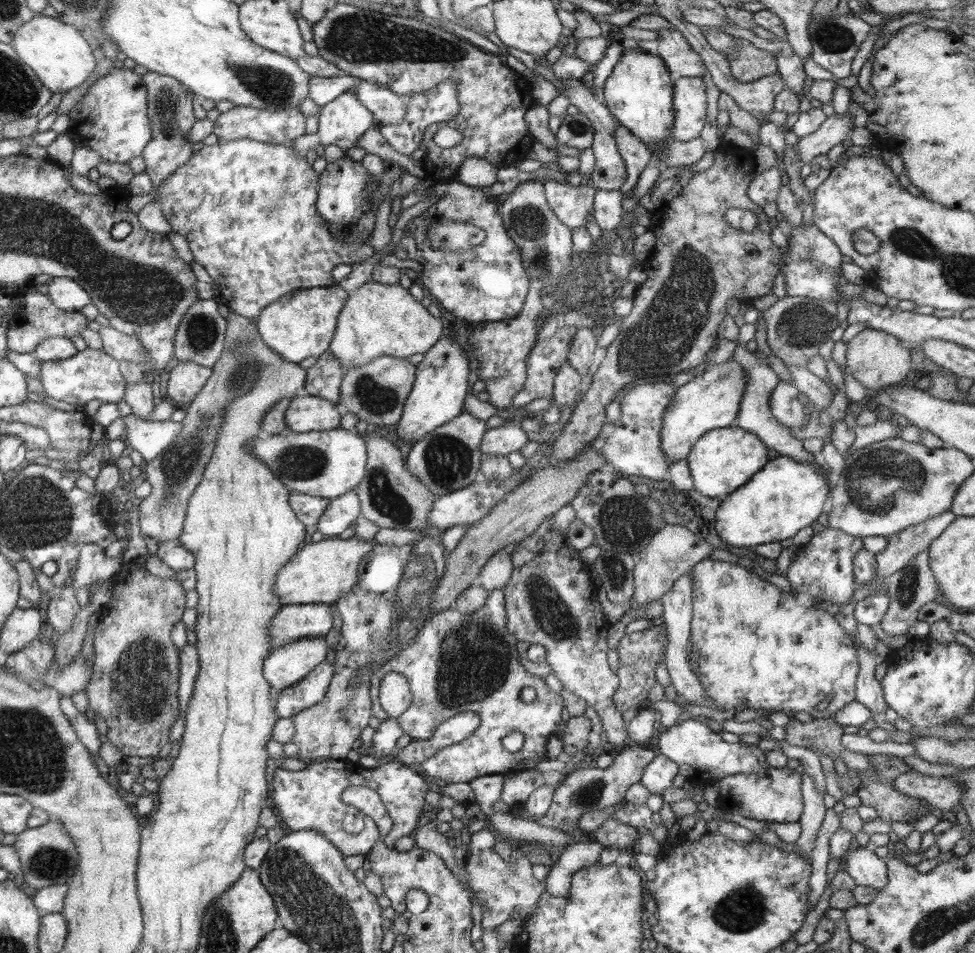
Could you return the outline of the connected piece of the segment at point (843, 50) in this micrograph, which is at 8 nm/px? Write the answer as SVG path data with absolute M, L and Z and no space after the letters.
M840 9L832 16L826 19L811 19L810 36L812 41L812 58L816 64L825 66L835 79L846 78L850 76L850 66L852 66L852 58L856 56L860 44L866 40L866 36L870 34L870 24L864 22L858 17L845 9Z

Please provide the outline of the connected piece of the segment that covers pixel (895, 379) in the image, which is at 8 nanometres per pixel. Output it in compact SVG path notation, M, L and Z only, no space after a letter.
M866 327L853 339L847 342L846 367L854 379L871 392L886 391L890 386L902 382L910 372L910 350L902 346L899 338Z

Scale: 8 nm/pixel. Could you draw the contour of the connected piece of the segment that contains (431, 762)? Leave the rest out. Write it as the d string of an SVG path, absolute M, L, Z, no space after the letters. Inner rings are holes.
M494 589L488 593L488 599L486 599L486 603L480 607L480 609L476 609L476 611L472 613L461 613L458 609L452 607L444 612L435 613L432 619L428 619L422 627L420 627L420 631L416 633L416 637L414 643L411 646L405 648L400 653L396 653L396 656L392 657L392 659L386 661L383 665L380 665L380 668L376 669L372 675L370 675L370 685L371 685L371 700L372 700L372 716L379 718L381 721L389 718L388 713L382 708L379 702L379 688L380 682L382 682L382 678L384 675L389 672L398 672L398 674L402 674L402 676L406 676L408 680L408 684L410 684L410 692L412 692L412 704L406 711L402 712L402 714L397 718L398 724L400 724L400 728L404 730L408 736L411 736L412 739L416 740L428 740L432 738L432 735L435 734L436 730L439 730L441 727L451 727L453 728L454 722L460 713L466 713L469 711L478 713L480 717L480 724L466 740L463 742L457 743L455 742L453 745L448 746L446 748L442 748L442 750L438 750L434 756L430 759L426 759L421 762L419 765L419 769L425 776L432 776L432 778L442 778L442 780L446 780L447 783L466 783L474 780L476 777L482 775L491 775L491 774L502 774L502 775L510 775L513 773L518 773L519 771L527 771L528 769L536 768L536 764L546 756L546 742L548 742L548 738L550 738L550 734L552 734L552 730L558 730L558 722L560 722L560 710L562 710L562 697L559 693L556 693L548 684L547 681L544 680L544 676L534 676L529 672L526 672L524 665L520 662L519 656L520 652L518 652L516 644L519 640L514 636L514 633L510 632L510 629L507 627L506 621L506 600L504 600L504 591L502 589ZM524 688L534 688L536 691L536 699L530 703L526 703L520 699L520 692L524 690ZM518 731L524 735L524 744L518 749L516 752L510 752L507 750L506 746L503 744L503 739L507 738L508 735L512 734L512 732Z

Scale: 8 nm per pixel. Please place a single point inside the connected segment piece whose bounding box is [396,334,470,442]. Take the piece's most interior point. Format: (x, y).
(441, 383)

